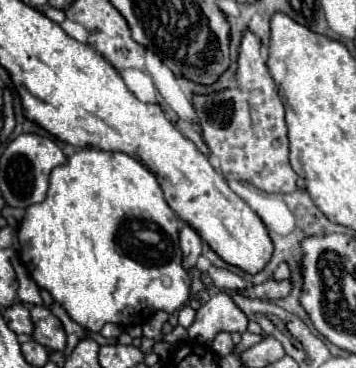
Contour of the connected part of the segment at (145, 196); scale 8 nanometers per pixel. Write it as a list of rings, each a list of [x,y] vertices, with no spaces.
[[[83,148],[63,166],[53,168],[47,198],[25,210],[19,244],[21,260],[35,284],[47,290],[71,320],[91,332],[99,332],[109,322],[145,324],[157,310],[175,312],[189,300],[191,278],[181,266],[179,218],[167,206],[155,174],[123,152]]]

